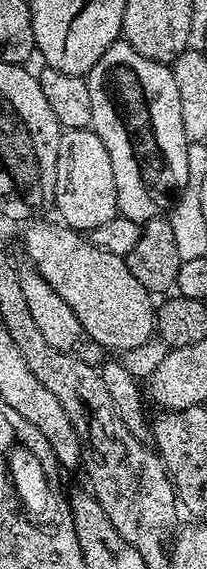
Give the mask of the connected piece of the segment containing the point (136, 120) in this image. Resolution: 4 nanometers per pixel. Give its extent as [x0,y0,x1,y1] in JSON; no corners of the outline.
[85,40,191,224]

